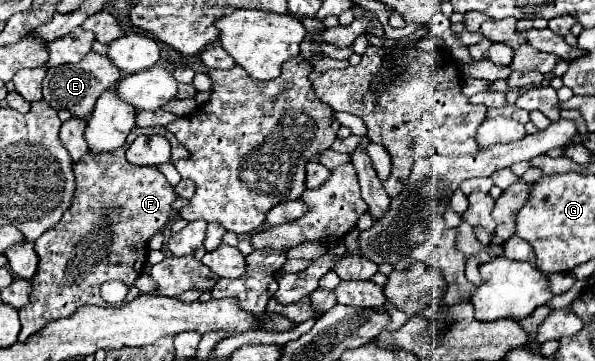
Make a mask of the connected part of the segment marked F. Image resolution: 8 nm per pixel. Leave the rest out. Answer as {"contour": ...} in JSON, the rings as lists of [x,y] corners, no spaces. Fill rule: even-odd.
{"contour":[[[125,142],[115,152],[99,152],[99,156],[91,156],[91,152],[87,152],[79,162],[75,162],[73,172],[75,172],[77,188],[71,206],[67,208],[63,218],[35,242],[35,252],[39,256],[39,270],[33,276],[35,286],[33,286],[31,302],[19,308],[19,318],[21,318],[19,342],[29,340],[31,334],[43,328],[43,324],[49,324],[51,320],[63,316],[71,316],[75,308],[111,306],[99,294],[99,286],[107,280],[121,280],[123,284],[127,284],[129,294],[125,296],[125,302],[131,302],[139,294],[133,282],[141,274],[147,262],[147,252],[149,252],[147,242],[165,226],[165,222],[173,212],[171,206],[179,196],[175,194],[175,188],[167,182],[167,178],[159,172],[157,166],[129,164],[125,158],[127,148],[129,144]]]}

